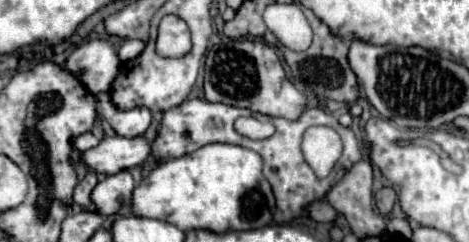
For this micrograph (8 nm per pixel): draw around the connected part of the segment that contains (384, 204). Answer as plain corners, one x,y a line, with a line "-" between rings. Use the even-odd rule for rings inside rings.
383,187
383,189
379,189
375,193
375,203
377,203
377,207
379,207
379,211
383,215
391,213
391,209
395,205
395,199
397,199
397,195
395,195
395,189
393,187

